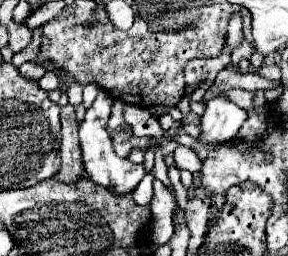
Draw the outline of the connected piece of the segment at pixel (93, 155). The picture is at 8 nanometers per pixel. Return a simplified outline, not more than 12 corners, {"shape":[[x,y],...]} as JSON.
{"shape":[[100,90],[80,122],[84,170],[96,184],[132,192],[144,164],[114,152],[110,96]]}

